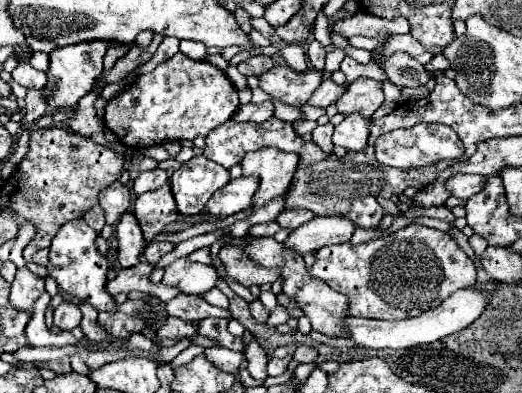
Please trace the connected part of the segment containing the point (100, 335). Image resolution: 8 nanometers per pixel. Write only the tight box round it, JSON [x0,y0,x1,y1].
[79,304,113,344]

